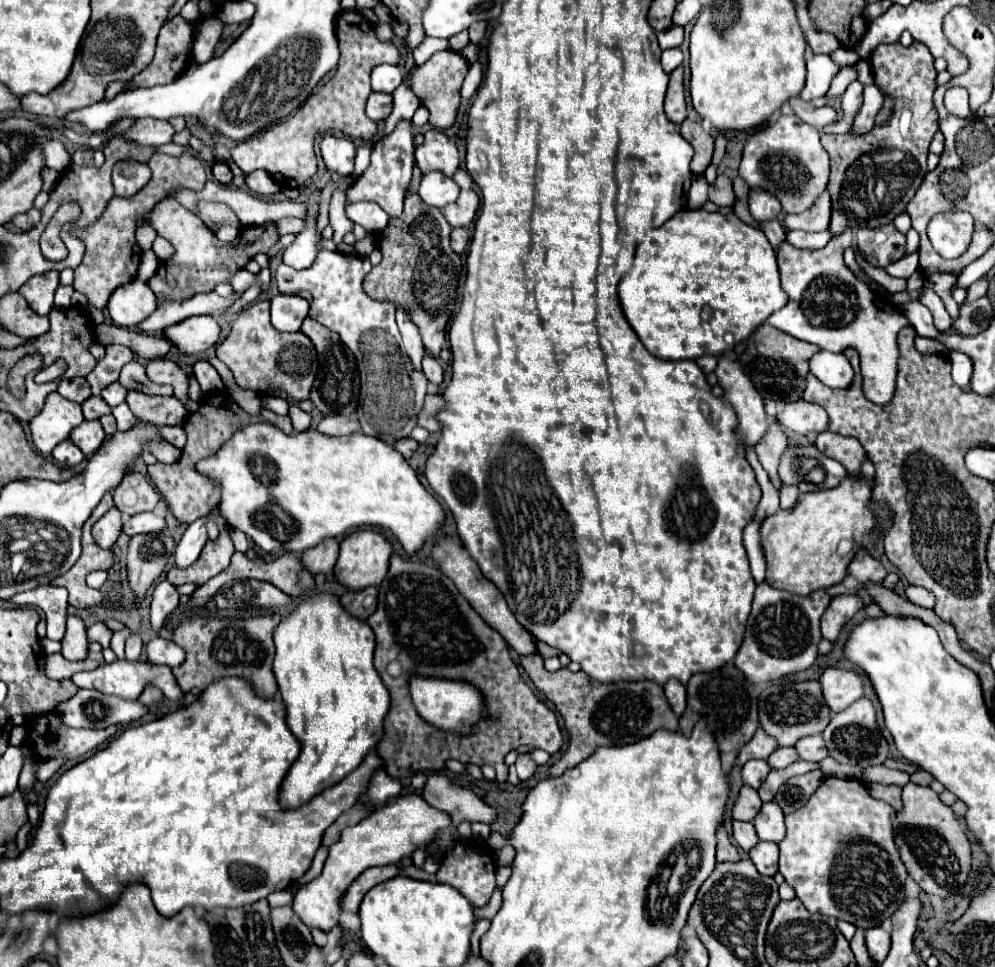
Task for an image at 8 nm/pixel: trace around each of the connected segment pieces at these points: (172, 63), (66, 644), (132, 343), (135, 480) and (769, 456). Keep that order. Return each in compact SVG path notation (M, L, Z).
M182 15L168 19L158 35L154 61L138 77L128 81L126 91L136 87L154 87L174 81L192 61L192 45L200 31L198 23L186 21Z
M68 615L66 619L66 633L62 639L62 655L70 661L80 661L88 653L88 639L86 639L86 627L80 617Z
M106 323L106 331L112 331L112 341L128 345L138 359L146 359L146 361L160 359L172 349L172 343L166 337L136 333L136 331L122 329L118 325L108 325L108 323Z
M138 471L128 473L122 479L122 483L112 491L112 497L114 497L114 505L126 517L142 513L142 511L152 511L160 501L158 491Z
M772 423L770 429L768 429L768 433L766 433L766 437L754 447L754 451L758 455L758 461L766 469L766 473L768 473L768 477L770 477L770 481L772 481L772 485L776 489L782 487L780 477L778 477L778 461L780 461L780 455L784 451L786 443L788 441L786 441L784 431L776 423Z

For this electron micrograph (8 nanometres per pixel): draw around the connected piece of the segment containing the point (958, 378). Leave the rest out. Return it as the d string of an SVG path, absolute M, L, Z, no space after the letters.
M958 351L950 353L948 357L950 357L950 363L952 363L952 377L954 377L954 381L962 389L966 389L968 383L970 383L970 375L972 375L972 359L968 355L964 355L964 353L958 353Z

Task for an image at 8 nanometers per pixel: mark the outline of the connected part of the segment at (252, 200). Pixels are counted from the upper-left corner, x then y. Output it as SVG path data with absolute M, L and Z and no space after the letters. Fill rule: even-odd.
M208 179L204 189L200 191L192 191L192 189L176 189L172 191L168 197L172 199L178 199L180 205L184 205L186 209L194 211L196 209L196 201L200 199L206 199L206 201L222 201L226 205L230 205L234 209L234 213L238 215L238 219L242 221L244 227L250 227L250 225L262 225L266 221L278 221L282 217L306 217L306 203L298 203L298 201L270 201L270 199L262 199L262 197L252 197L248 195L244 189L234 189L234 187L228 187L228 185L222 185L214 179Z

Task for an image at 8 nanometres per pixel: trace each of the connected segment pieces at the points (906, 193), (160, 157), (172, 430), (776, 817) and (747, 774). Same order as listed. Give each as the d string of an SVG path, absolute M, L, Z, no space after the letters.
M914 41L909 47L902 47L900 43L878 45L870 55L870 69L876 87L880 87L882 93L890 93L890 99L894 101L890 121L886 121L886 125L876 125L864 135L852 131L844 135L820 135L824 149L830 153L832 165L828 183L828 193L832 197L832 219L828 231L832 237L844 233L846 227L882 227L892 223L896 215L904 213L928 173L928 145L934 131L938 131L938 115L932 105L936 69L934 57L924 43Z
M154 153L152 159L148 161L148 165L152 169L152 179L146 187L140 189L140 193L136 193L134 197L126 197L126 199L112 197L108 207L104 209L102 217L94 225L86 227L84 231L74 231L86 243L84 259L74 269L74 289L86 297L90 307L104 309L110 293L116 287L132 281L136 275L140 255L142 255L142 249L138 247L138 243L134 239L136 221L140 217L144 217L146 213L150 213L152 207L168 195L168 193L164 193L164 153Z
M162 427L160 431L166 437L166 441L172 443L174 447L182 449L186 445L186 431L182 427Z
M768 801L762 805L760 813L754 817L754 827L760 837L760 841L772 841L780 843L784 839L784 815L782 809L778 809L776 801Z
M754 759L754 761L748 761L742 767L742 781L744 781L744 785L750 785L750 787L758 789L768 773L770 773L768 763L760 761L760 759Z

